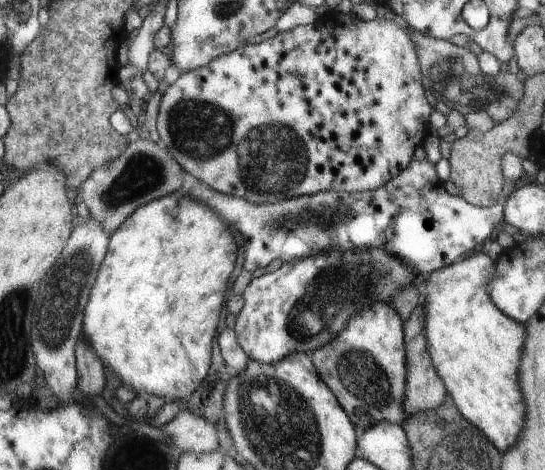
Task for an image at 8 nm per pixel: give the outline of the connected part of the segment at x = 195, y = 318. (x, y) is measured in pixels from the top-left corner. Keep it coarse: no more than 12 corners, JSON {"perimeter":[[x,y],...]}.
{"perimeter":[[173,191],[109,235],[82,317],[101,366],[184,401],[234,240]]}

